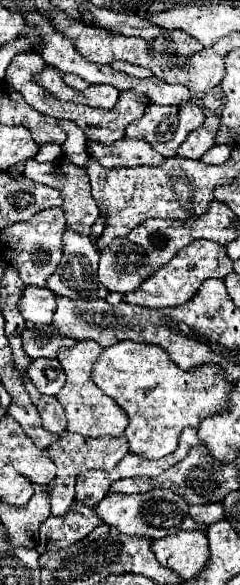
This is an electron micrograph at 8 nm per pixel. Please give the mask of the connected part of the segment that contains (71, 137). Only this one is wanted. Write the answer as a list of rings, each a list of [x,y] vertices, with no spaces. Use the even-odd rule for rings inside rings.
[[[59,120],[59,126],[63,126],[63,130],[67,132],[67,140],[61,144],[63,154],[71,162],[75,162],[77,166],[85,168],[85,162],[89,160],[89,156],[87,156],[87,150],[85,150],[85,134],[83,134],[83,130],[71,120]]]

